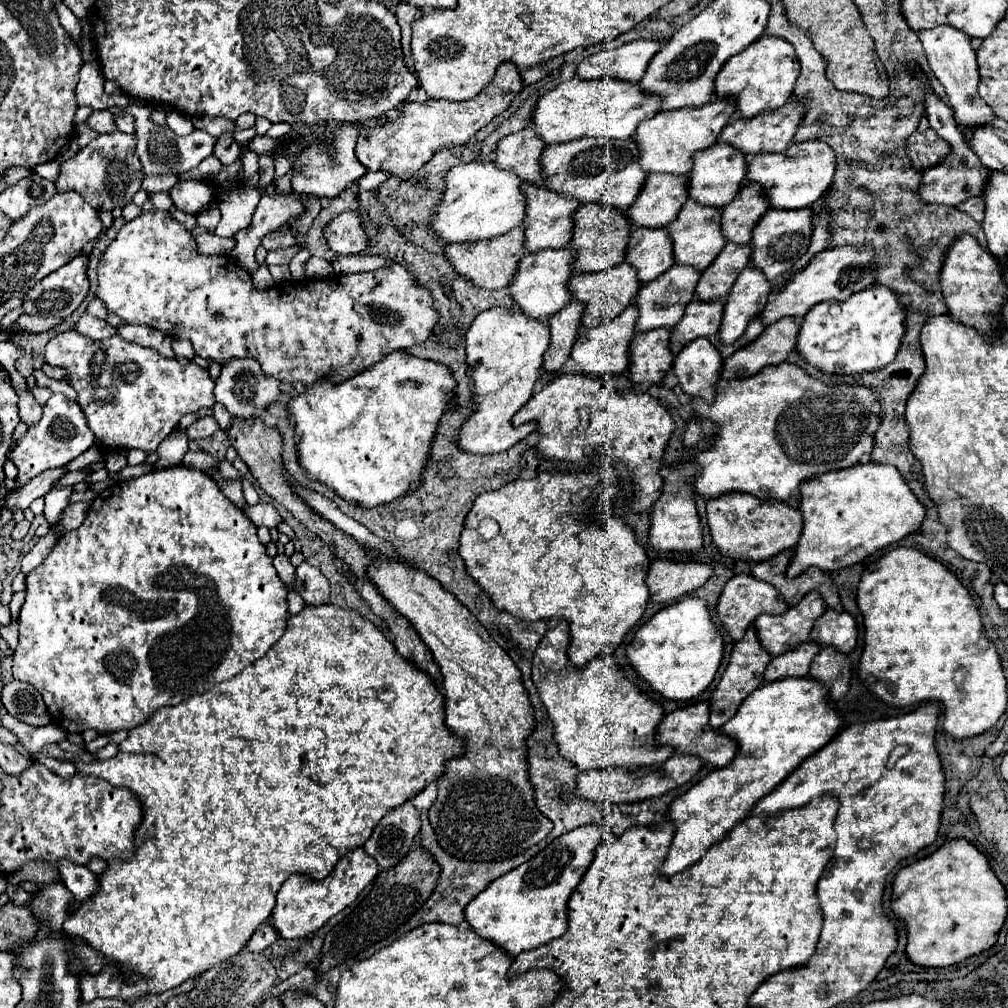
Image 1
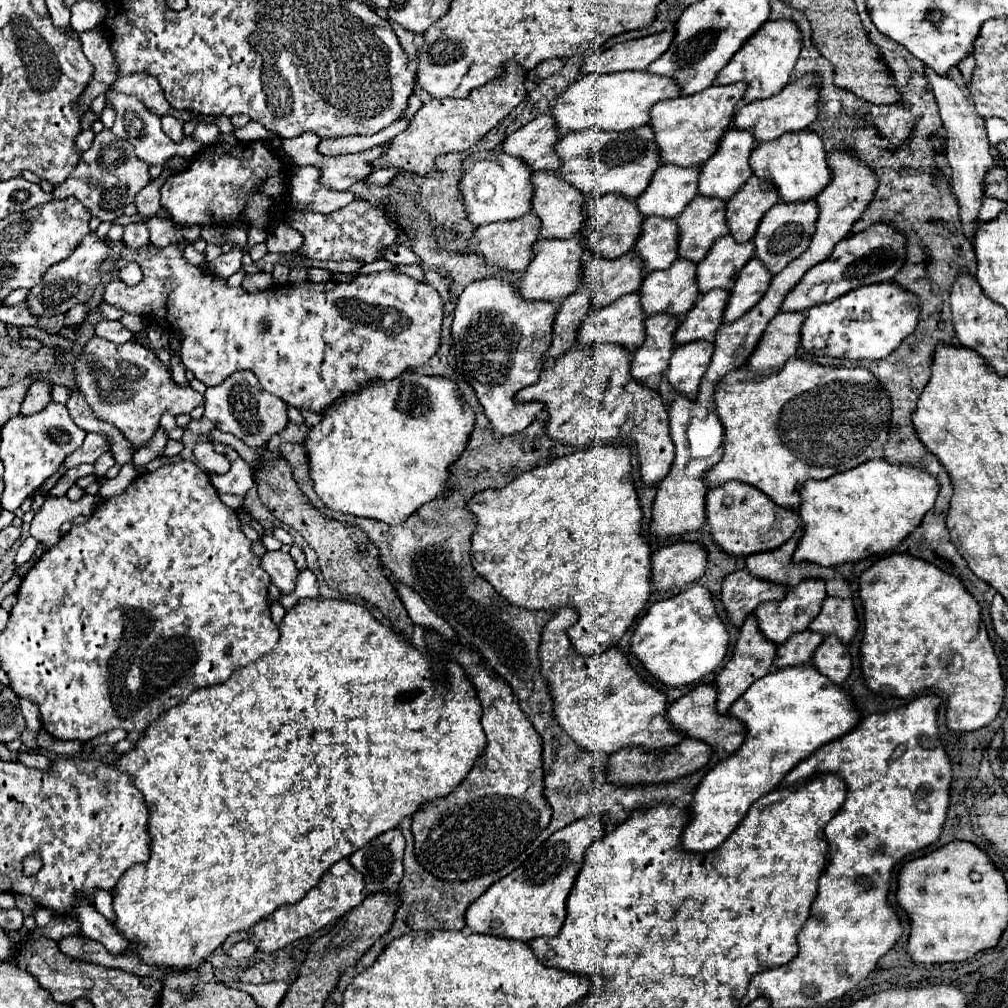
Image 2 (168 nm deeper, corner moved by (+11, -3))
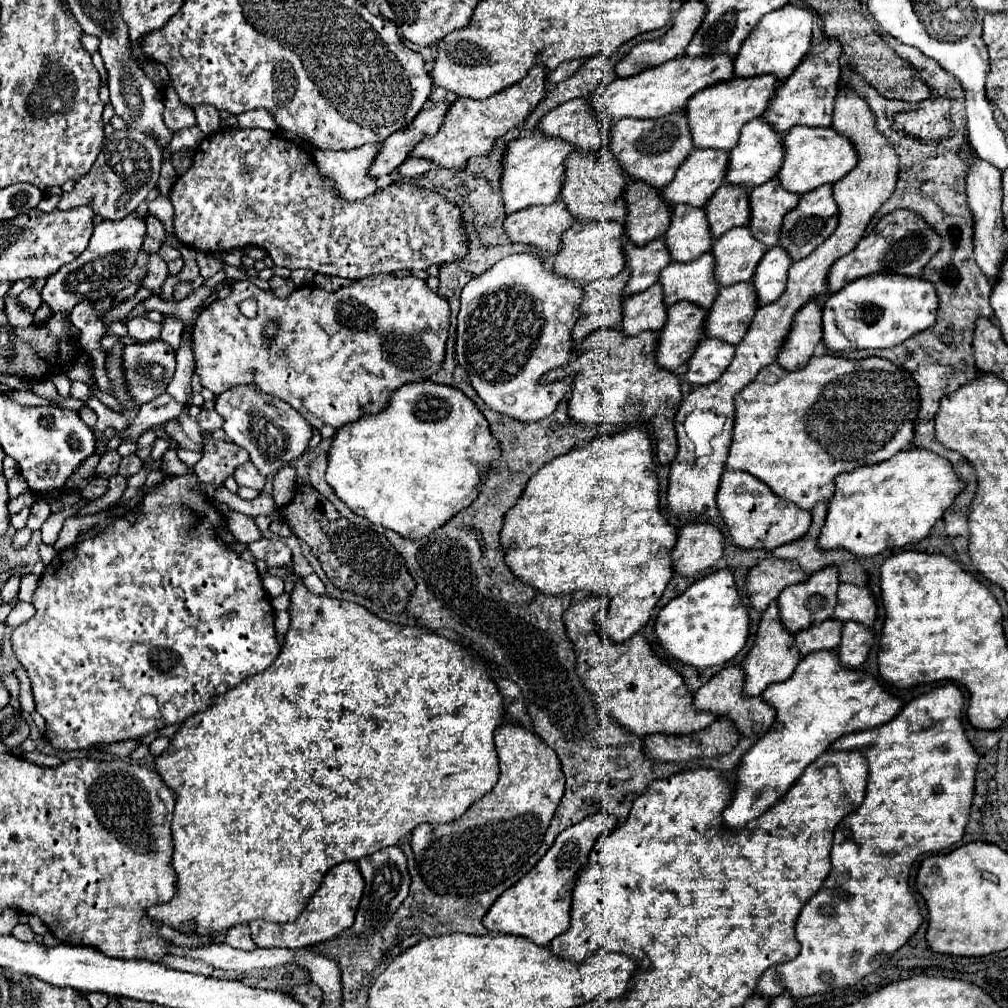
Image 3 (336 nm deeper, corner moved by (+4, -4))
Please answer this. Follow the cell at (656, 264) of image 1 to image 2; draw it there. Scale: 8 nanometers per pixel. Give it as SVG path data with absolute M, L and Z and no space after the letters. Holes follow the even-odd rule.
M646 217L634 253L644 263L644 273L668 269L676 259L676 221Z

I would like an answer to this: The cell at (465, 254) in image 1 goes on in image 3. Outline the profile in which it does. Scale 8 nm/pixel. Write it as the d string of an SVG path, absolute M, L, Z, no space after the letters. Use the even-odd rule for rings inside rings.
M557 200L549 206L535 206L509 214L505 220L505 230L511 242L541 246L543 250L555 254L563 246L563 232L571 228L573 222L575 216L571 216L565 202Z

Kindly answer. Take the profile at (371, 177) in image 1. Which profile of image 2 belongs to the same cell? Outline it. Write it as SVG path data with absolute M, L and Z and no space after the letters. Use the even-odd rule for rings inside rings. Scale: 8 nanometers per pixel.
M374 169L364 181L368 185L388 185L396 173L400 173L400 171L398 169Z

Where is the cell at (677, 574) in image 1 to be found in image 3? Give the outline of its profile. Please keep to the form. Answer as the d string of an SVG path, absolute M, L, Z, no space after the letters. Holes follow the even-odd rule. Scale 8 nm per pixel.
M689 522L681 528L673 548L675 570L683 576L695 576L713 566L723 556L725 538L709 522Z

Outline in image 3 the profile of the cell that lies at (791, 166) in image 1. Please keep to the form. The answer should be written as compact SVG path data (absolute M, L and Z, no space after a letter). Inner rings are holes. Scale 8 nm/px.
M795 126L785 134L783 146L785 146L785 162L777 178L783 184L783 188L795 194L811 192L823 184L835 184L857 164L857 152L851 140L835 134L831 126L829 128Z

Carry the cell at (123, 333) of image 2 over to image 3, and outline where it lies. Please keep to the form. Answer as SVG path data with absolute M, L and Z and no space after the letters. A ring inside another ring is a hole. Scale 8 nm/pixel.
M133 318L127 322L127 330L129 336L135 338L137 342L151 342L151 340L159 340L161 338L161 324L155 324L147 318Z

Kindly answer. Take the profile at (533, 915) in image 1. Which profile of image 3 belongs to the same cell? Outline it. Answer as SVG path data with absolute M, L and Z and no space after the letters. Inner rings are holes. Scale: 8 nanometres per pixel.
M597 812L583 822L563 830L547 854L537 862L537 866L523 876L515 886L503 892L491 910L485 914L483 924L489 932L515 934L529 938L537 946L549 946L549 942L563 934L569 928L569 910L571 910L571 892L575 886L575 878L579 870L587 864L587 856L595 844L595 840L611 830L615 830L617 818L605 812Z

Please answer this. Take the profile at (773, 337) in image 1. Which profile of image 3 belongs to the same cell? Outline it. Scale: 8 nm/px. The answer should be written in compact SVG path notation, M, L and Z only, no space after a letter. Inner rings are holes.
M819 298L803 306L793 322L787 344L781 348L777 362L787 370L799 370L807 366L807 360L813 356L815 346L823 338L821 314L827 298Z

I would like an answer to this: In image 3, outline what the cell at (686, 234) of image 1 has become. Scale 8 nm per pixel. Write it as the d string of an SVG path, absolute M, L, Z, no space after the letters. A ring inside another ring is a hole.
M727 184L713 194L705 206L713 238L719 238L735 226L747 226L751 214L751 208L747 208L747 196L747 188L727 188Z

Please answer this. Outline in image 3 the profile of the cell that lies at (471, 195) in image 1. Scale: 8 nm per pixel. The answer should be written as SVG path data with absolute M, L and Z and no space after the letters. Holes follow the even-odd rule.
M537 134L533 138L517 138L507 144L505 160L503 160L503 176L501 176L501 194L505 202L505 214L513 214L517 210L551 204L559 198L565 178L565 158L573 152L567 140L559 140L557 136Z

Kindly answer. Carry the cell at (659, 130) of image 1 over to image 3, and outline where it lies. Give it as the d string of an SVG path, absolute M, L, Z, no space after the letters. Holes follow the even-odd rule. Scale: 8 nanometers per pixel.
M751 76L751 78L735 78L731 82L715 84L711 88L697 92L685 106L693 144L697 148L717 148L725 152L735 148L741 136L741 128L749 120L759 118L767 110L767 104L775 94L777 84L779 80L775 80L775 76Z

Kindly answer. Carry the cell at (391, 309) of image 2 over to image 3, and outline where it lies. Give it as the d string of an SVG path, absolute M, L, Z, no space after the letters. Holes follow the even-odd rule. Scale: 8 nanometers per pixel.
M375 274L375 276L367 276L367 278L359 278L355 282L351 282L345 288L339 288L335 292L325 292L323 288L317 286L299 286L295 288L287 298L277 298L271 290L263 292L259 290L251 280L237 280L233 284L231 294L225 300L217 300L211 306L207 306L205 310L201 310L195 326L193 326L193 354L195 354L195 372L201 376L201 384L203 388L209 388L215 396L223 394L223 390L229 390L233 386L245 384L245 386L255 386L259 392L263 394L271 394L287 404L291 404L297 412L301 412L301 416L313 426L313 428L323 428L325 424L333 426L333 428L341 428L345 424L351 424L367 414L375 414L381 412L383 408L387 408L391 394L401 388L407 382L421 382L431 378L443 364L445 360L445 342L447 342L447 330L449 330L449 304L445 298L441 298L439 294L431 292L425 284L425 280L415 278L415 276L393 276L393 274ZM247 298L255 298L259 304L259 312L255 318L245 318L239 312L239 302L247 300ZM269 320L275 320L279 324L275 338L265 338L263 330L267 326Z

